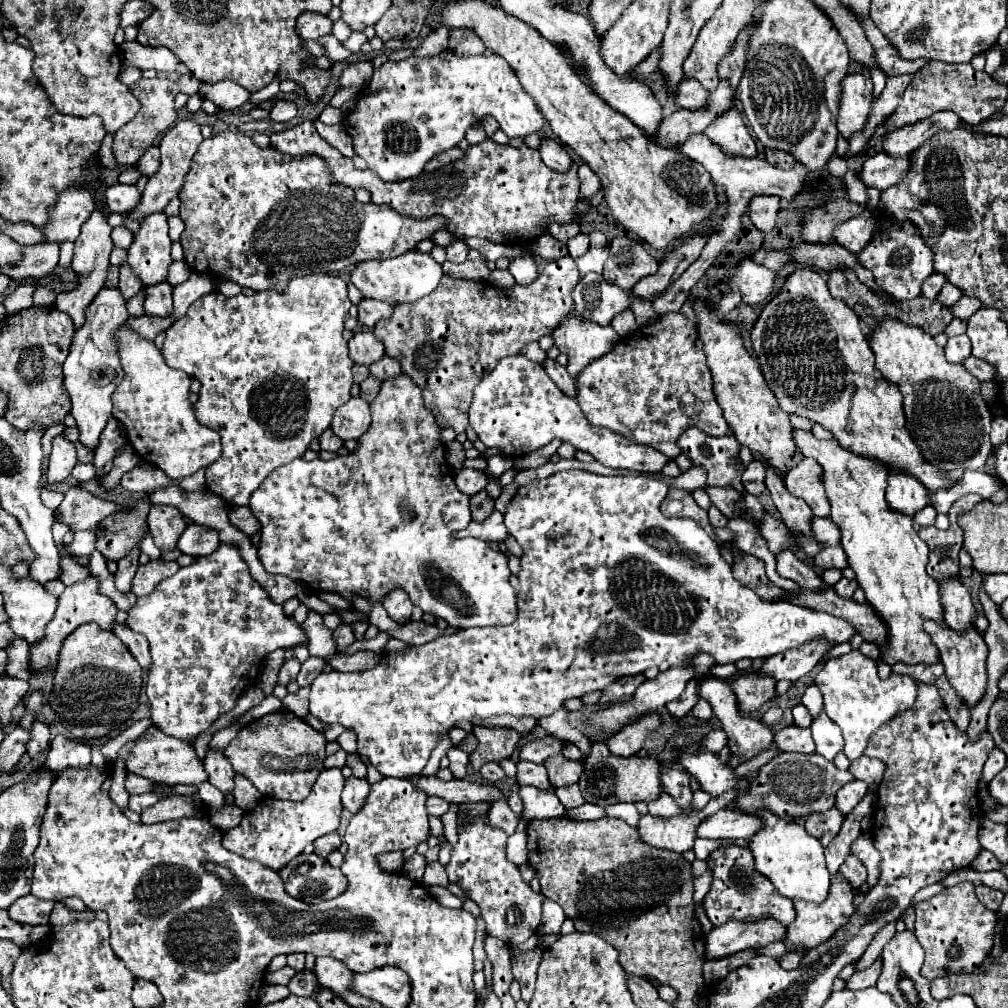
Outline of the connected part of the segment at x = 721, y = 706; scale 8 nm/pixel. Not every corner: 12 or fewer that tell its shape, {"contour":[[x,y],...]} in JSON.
{"contour":[[704,678],[702,698],[720,718],[732,756],[748,762],[772,746],[762,722],[744,718],[730,684]]}

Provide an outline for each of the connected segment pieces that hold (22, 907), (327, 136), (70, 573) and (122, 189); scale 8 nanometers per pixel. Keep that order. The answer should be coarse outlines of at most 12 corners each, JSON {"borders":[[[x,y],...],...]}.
{"borders":[[[28,894],[10,906],[22,924],[48,924],[56,902]],[[318,120],[320,136],[344,156],[354,158],[352,138],[342,124]],[[60,556],[64,586],[76,584],[90,574],[86,566]],[[114,184],[106,190],[112,212],[126,214],[140,200],[136,186]]]}

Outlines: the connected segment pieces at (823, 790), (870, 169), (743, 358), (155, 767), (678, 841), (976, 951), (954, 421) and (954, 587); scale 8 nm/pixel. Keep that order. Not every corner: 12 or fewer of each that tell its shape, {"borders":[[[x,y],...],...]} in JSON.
{"borders":[[[780,752],[742,810],[804,818],[854,780],[818,754]],[[886,152],[866,158],[858,176],[864,186],[886,190],[910,168],[908,156]],[[694,302],[730,432],[786,476],[796,452],[738,328]],[[150,726],[126,770],[152,782],[192,784],[210,810],[226,804],[192,744]],[[640,816],[640,838],[658,848],[692,850],[702,820]],[[972,882],[914,904],[922,976],[972,972],[996,914]],[[886,318],[870,348],[932,466],[982,470],[980,382],[930,334]],[[958,578],[940,582],[946,624],[968,630],[976,622],[968,590]]]}

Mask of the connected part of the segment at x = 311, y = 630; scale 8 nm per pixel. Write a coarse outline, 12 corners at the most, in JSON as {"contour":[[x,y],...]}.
{"contour":[[308,614],[302,624],[310,656],[332,656],[336,644],[322,616]]}

